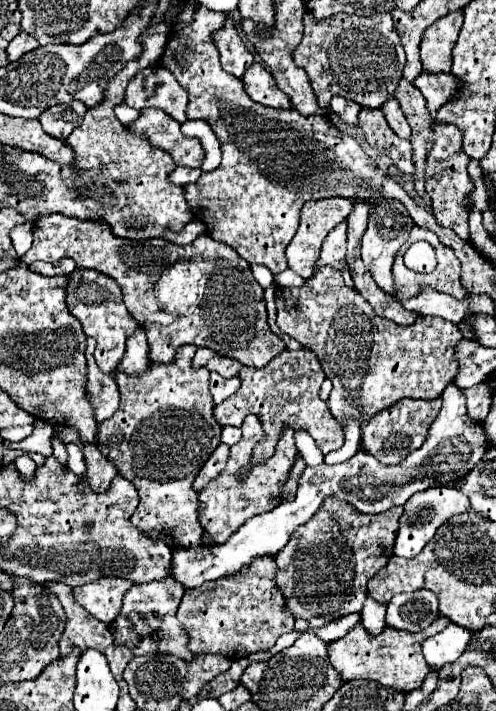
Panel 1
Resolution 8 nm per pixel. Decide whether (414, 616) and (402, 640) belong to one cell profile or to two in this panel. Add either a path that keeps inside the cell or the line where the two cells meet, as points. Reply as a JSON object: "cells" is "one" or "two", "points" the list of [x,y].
{"cells":"two","points":[[386,625],[392,626],[394,629],[408,630],[410,633],[417,633],[427,628],[427,626],[430,626],[437,618],[439,618],[440,615]]}

